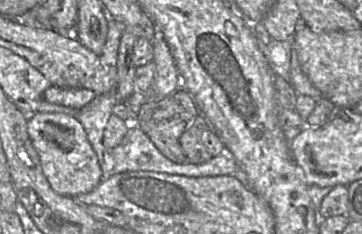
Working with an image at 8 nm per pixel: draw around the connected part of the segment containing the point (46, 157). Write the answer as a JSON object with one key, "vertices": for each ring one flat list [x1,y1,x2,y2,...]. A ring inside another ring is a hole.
{"vertices":[[37,112,27,117,27,132,39,154,43,174,56,193,75,197,91,192,102,181,97,154,76,116]]}

